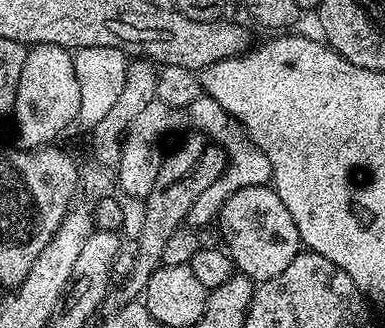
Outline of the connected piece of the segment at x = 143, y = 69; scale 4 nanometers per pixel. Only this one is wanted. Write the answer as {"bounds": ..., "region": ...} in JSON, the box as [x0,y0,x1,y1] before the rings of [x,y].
{"bounds":[81,57,157,197],"region":[[[135,57],[128,62],[127,80],[125,81],[125,89],[121,91],[121,97],[117,97],[113,109],[109,109],[109,113],[105,113],[105,117],[101,117],[101,121],[97,121],[97,125],[89,133],[91,139],[91,155],[96,159],[96,163],[91,163],[88,167],[84,166],[81,171],[81,187],[85,192],[95,195],[94,197],[103,197],[108,194],[107,191],[117,179],[119,162],[121,161],[121,149],[123,148],[123,138],[127,136],[129,125],[133,125],[143,110],[156,102],[155,94],[157,93],[157,67],[151,60],[142,57]]]}

